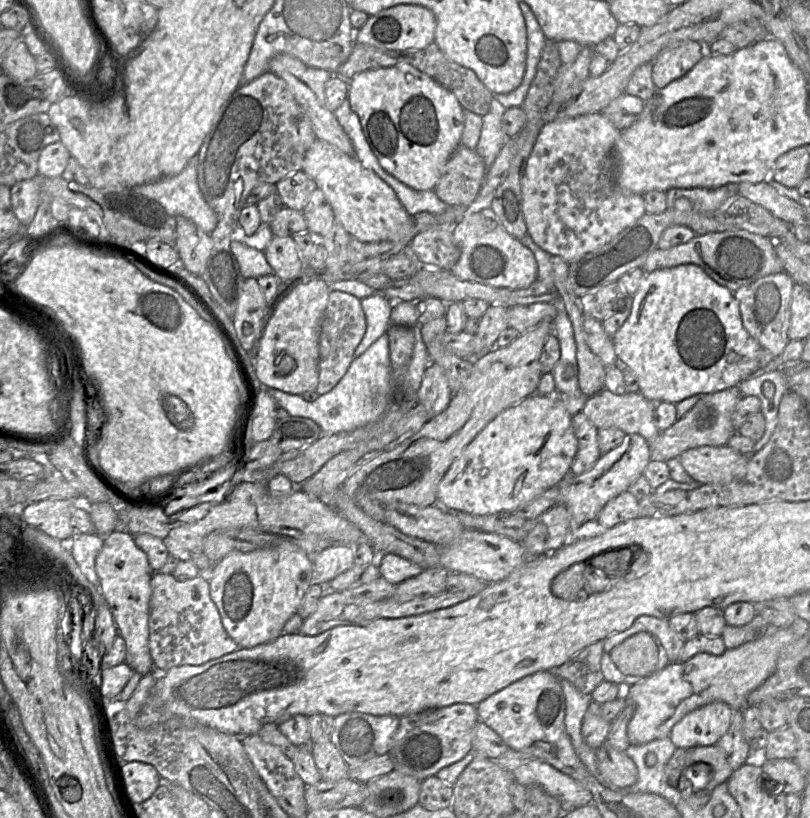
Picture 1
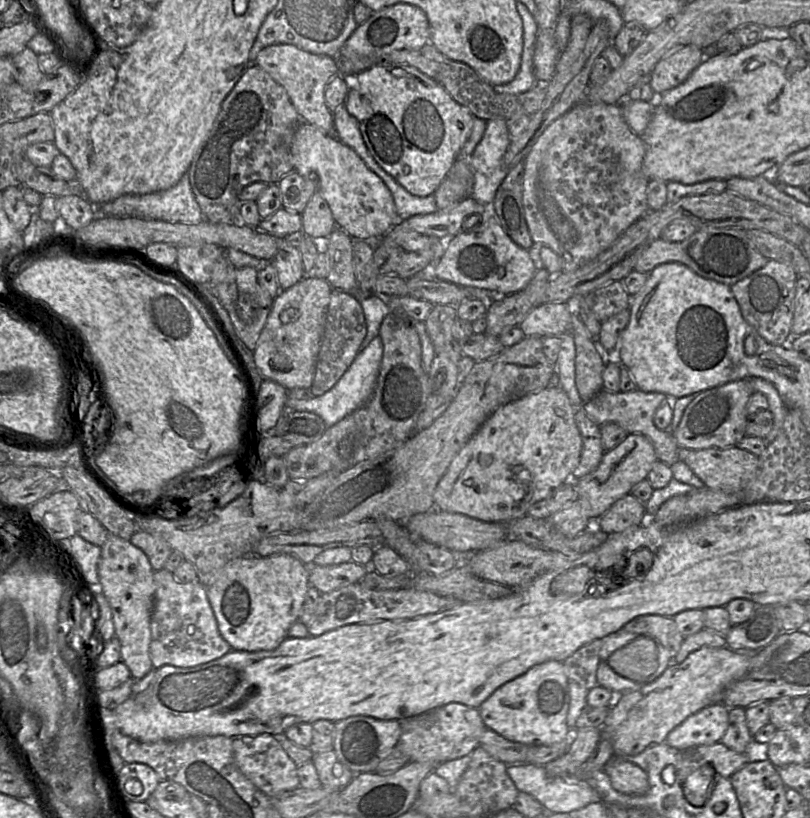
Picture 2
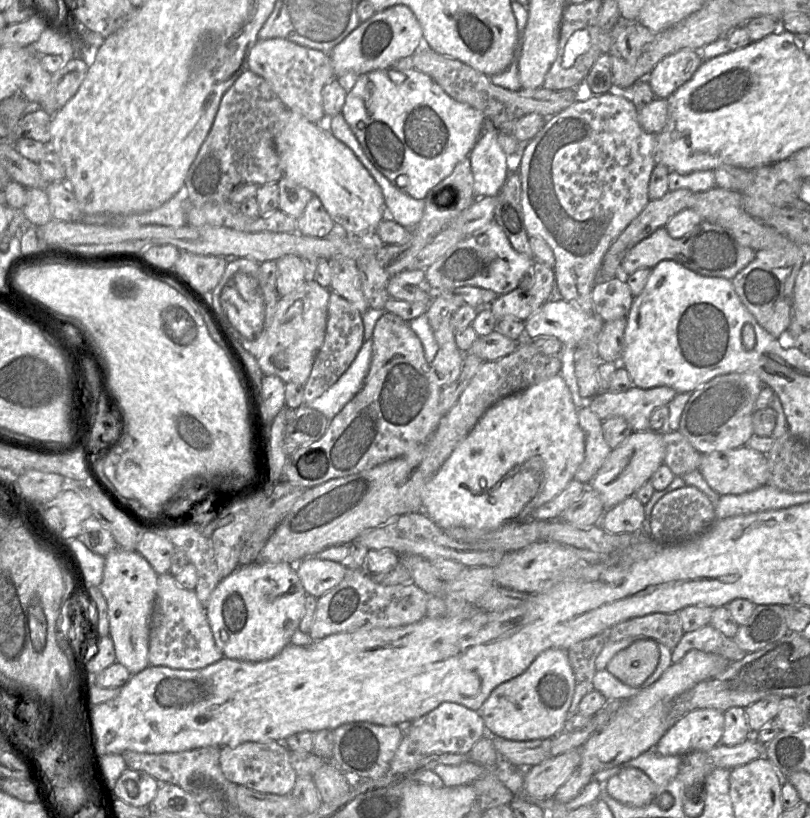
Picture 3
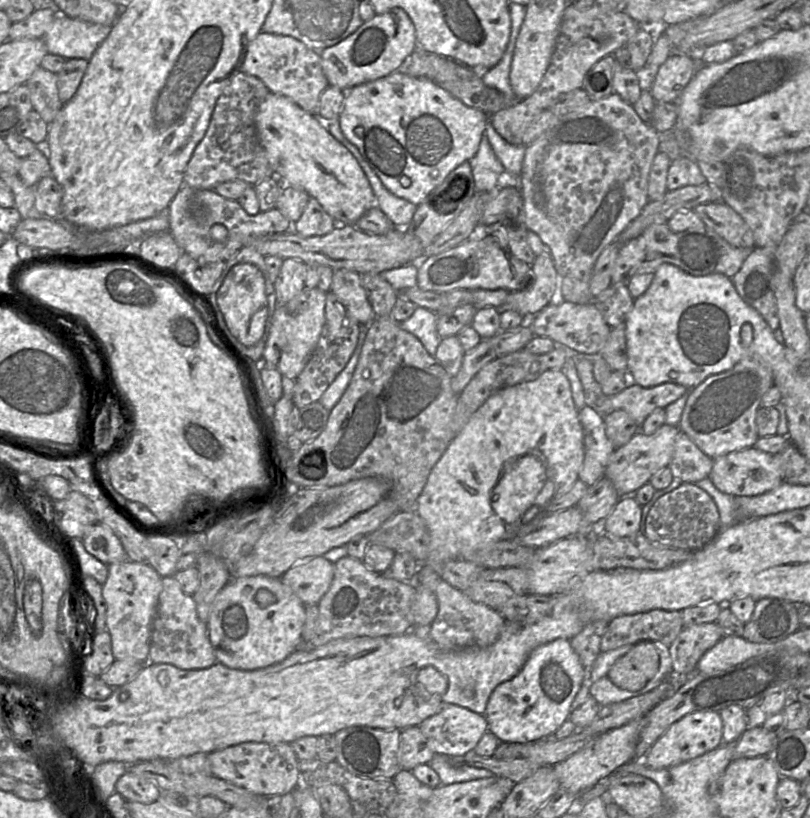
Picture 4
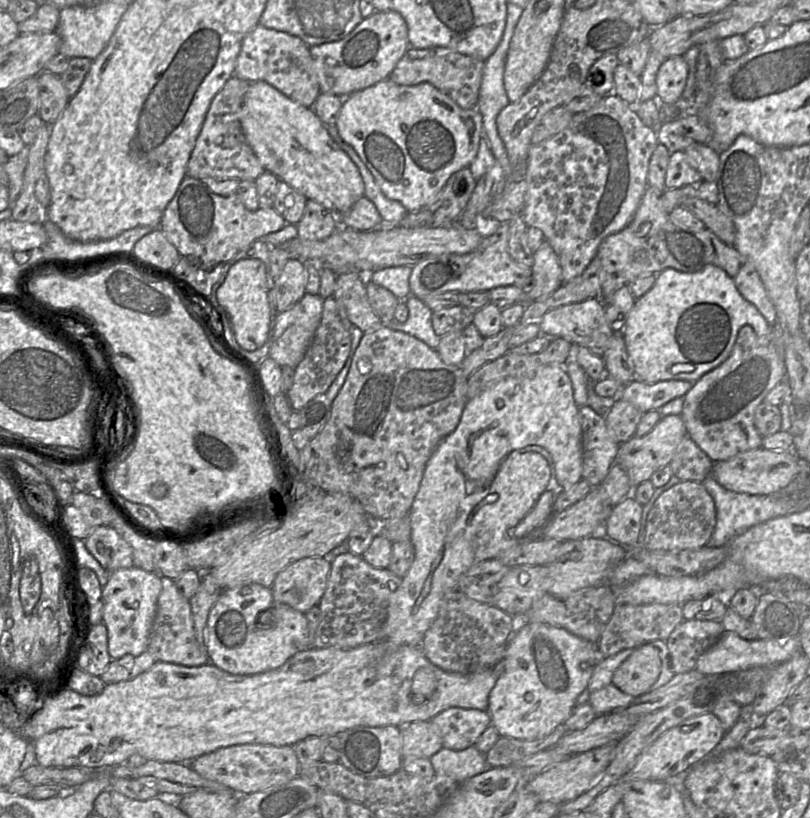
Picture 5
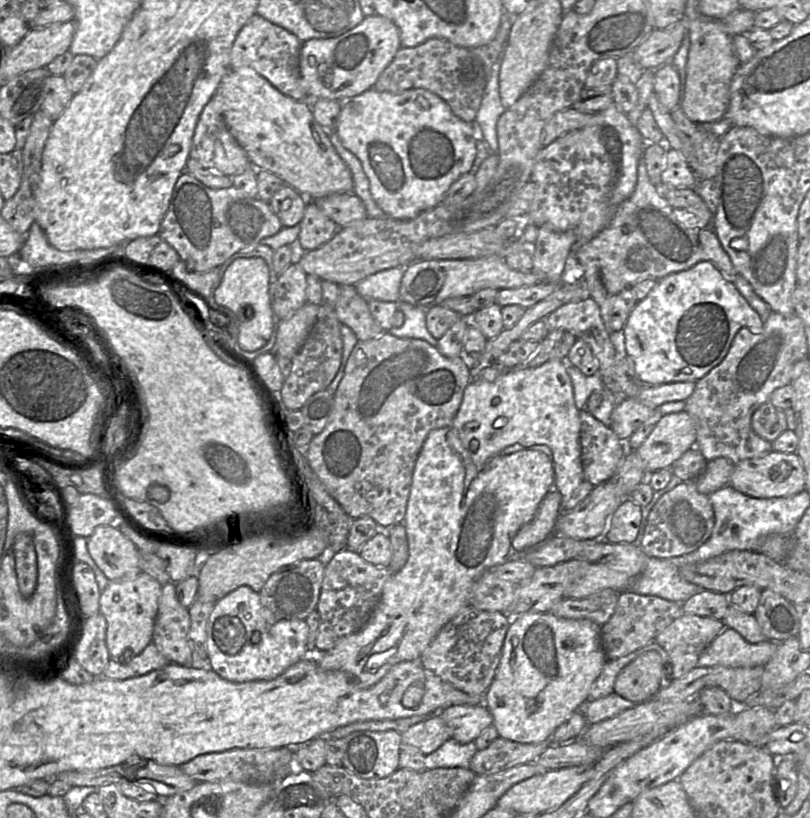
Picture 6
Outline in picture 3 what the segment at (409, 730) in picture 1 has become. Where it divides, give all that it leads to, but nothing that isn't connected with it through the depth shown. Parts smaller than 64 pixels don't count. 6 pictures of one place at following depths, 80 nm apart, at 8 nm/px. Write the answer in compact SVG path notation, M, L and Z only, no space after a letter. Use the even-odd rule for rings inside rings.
M453 702L442 703L430 713L402 727L404 734L414 742L423 756L431 754L469 755L475 744L488 735L479 711L470 710Z

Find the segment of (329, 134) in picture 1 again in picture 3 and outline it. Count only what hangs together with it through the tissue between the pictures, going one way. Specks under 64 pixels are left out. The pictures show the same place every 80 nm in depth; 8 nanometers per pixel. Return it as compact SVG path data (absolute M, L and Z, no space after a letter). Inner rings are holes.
M285 38L259 39L249 52L247 68L269 83L287 109L300 113L314 123L323 123L327 118L322 90L335 77L329 54Z

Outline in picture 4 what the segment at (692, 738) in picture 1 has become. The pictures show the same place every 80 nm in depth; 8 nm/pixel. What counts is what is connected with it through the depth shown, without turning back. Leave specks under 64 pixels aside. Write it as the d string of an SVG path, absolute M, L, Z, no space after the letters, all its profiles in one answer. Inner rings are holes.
M695 712L674 723L644 757L652 769L664 769L688 762L718 748L723 743L723 722L718 712Z

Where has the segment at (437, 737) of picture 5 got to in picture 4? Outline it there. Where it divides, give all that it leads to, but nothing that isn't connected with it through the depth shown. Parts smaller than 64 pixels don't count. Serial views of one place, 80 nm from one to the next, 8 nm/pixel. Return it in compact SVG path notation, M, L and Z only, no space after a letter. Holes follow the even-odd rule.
M418 726L408 727L401 731L399 745L401 769L411 771L418 765L429 764L434 755Z

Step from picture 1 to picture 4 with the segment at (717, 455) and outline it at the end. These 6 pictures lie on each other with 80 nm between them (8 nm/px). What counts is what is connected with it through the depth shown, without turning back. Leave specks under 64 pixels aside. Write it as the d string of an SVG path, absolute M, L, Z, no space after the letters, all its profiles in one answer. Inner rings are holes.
M754 446L715 458L708 477L718 490L734 497L759 495L783 483L779 454L767 453Z

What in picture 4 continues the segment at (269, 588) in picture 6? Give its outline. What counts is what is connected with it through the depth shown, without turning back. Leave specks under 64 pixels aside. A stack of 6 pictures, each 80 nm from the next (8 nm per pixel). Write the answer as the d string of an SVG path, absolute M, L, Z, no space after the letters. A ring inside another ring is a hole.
M323 556L295 564L281 576L281 581L305 605L318 604L328 592L334 577L334 564Z

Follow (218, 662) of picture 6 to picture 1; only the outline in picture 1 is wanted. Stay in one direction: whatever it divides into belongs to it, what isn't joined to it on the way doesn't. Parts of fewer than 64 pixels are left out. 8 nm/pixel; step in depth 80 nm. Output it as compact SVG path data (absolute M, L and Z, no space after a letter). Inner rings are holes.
M278 538L270 547L247 553L232 551L213 568L209 583L210 597L218 608L224 629L240 648L253 648L282 635L285 623L297 613L306 592L315 582L313 561L293 539Z

